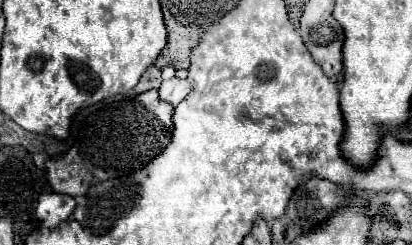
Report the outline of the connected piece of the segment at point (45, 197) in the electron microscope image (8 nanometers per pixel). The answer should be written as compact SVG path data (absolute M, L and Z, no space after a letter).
M43 192L39 196L35 214L43 226L57 228L61 222L65 222L73 214L75 206L77 202L71 196L57 194L57 192Z

